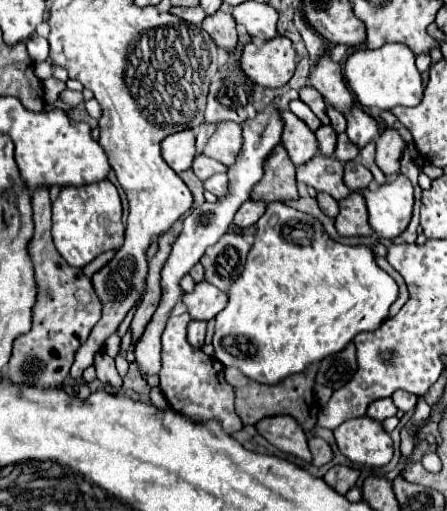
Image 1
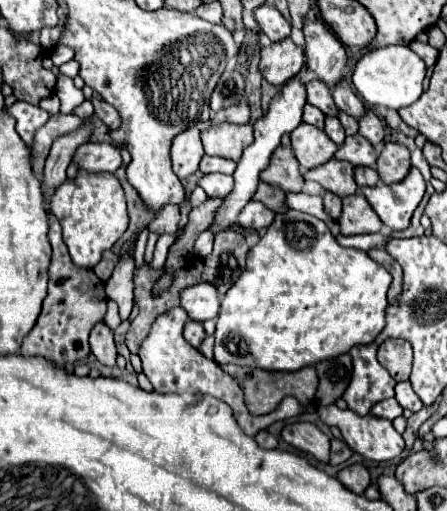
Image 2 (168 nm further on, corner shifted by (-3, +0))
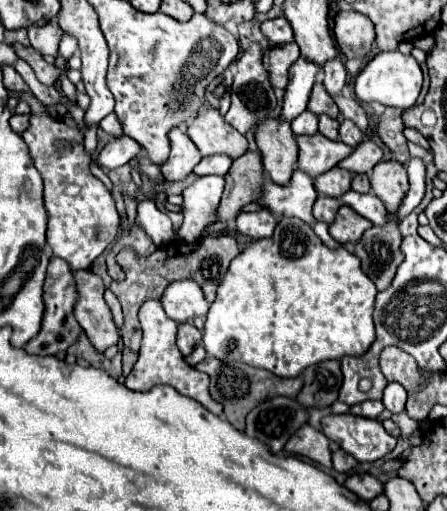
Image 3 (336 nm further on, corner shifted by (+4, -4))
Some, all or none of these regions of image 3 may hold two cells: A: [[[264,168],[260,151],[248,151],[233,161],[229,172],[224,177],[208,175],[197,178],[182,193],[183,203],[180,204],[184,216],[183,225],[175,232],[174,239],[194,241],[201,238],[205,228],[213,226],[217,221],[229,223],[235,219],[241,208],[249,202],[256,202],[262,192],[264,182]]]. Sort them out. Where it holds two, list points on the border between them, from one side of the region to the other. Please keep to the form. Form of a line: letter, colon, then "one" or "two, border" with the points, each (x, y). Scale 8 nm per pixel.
A: two, border (224, 177), (224, 188), (216, 207), (216, 218), (218, 220)

